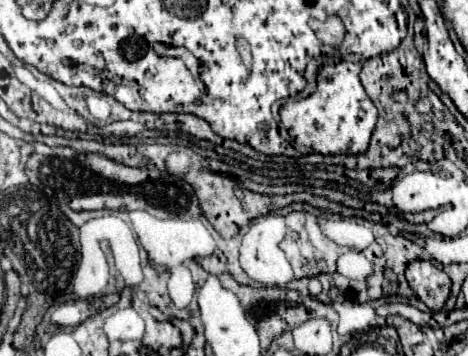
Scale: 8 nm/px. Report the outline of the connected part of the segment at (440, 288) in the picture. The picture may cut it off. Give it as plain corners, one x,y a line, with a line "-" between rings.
416,259
408,263
406,279
416,297
428,307
428,309
440,309
444,301
450,295
450,277
438,269
432,261

